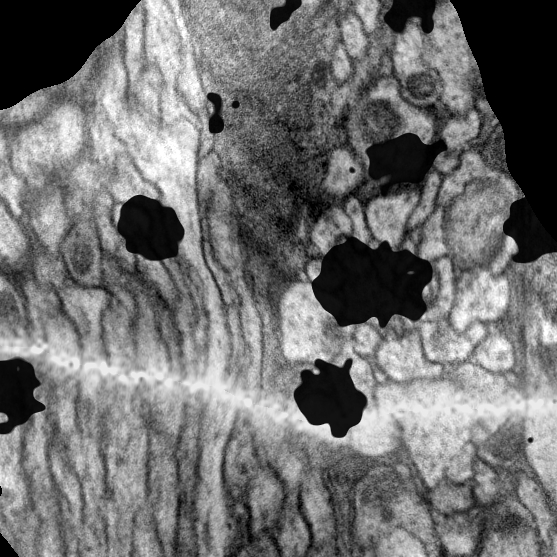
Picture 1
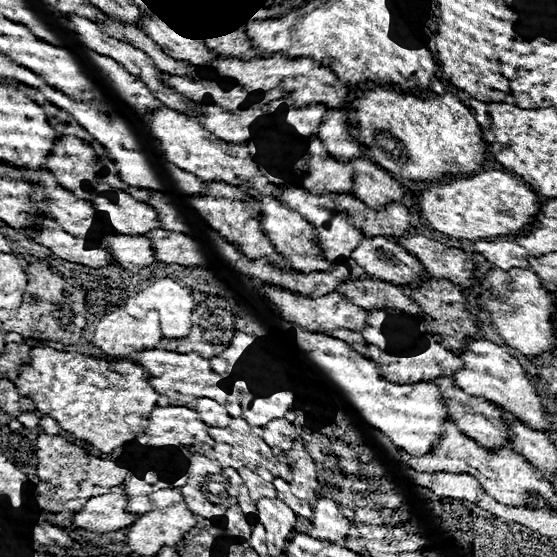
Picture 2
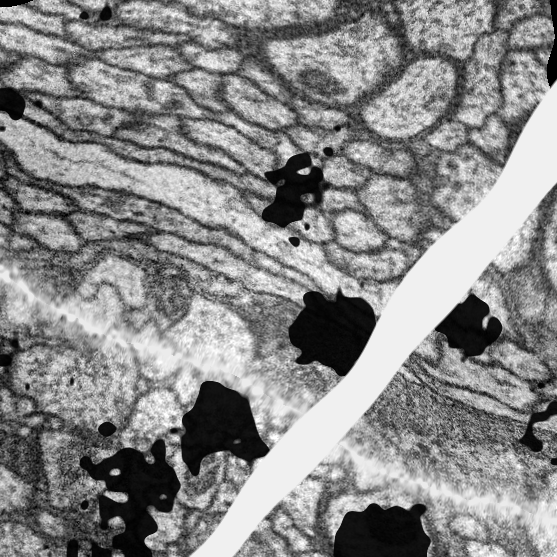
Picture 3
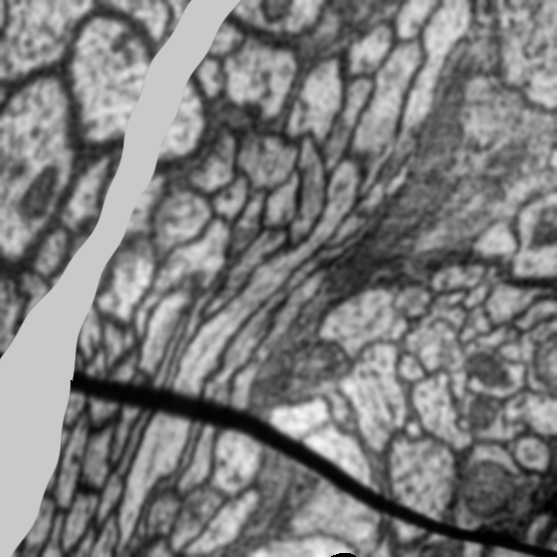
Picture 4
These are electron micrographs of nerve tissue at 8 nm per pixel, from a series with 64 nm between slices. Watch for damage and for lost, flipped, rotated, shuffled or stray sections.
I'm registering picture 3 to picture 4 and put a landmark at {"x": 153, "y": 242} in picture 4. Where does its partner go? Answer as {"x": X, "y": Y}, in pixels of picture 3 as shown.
{"x": 287, "y": 125}

